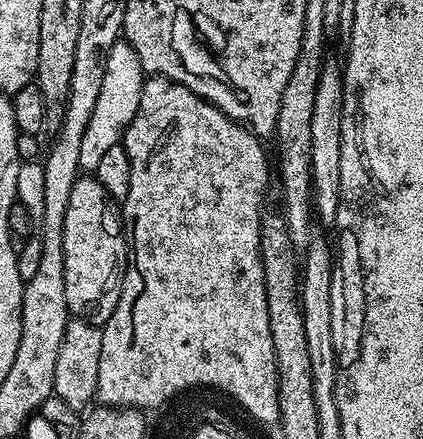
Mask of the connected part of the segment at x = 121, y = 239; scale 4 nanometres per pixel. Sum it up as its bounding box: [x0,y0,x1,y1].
[63,176,127,327]

